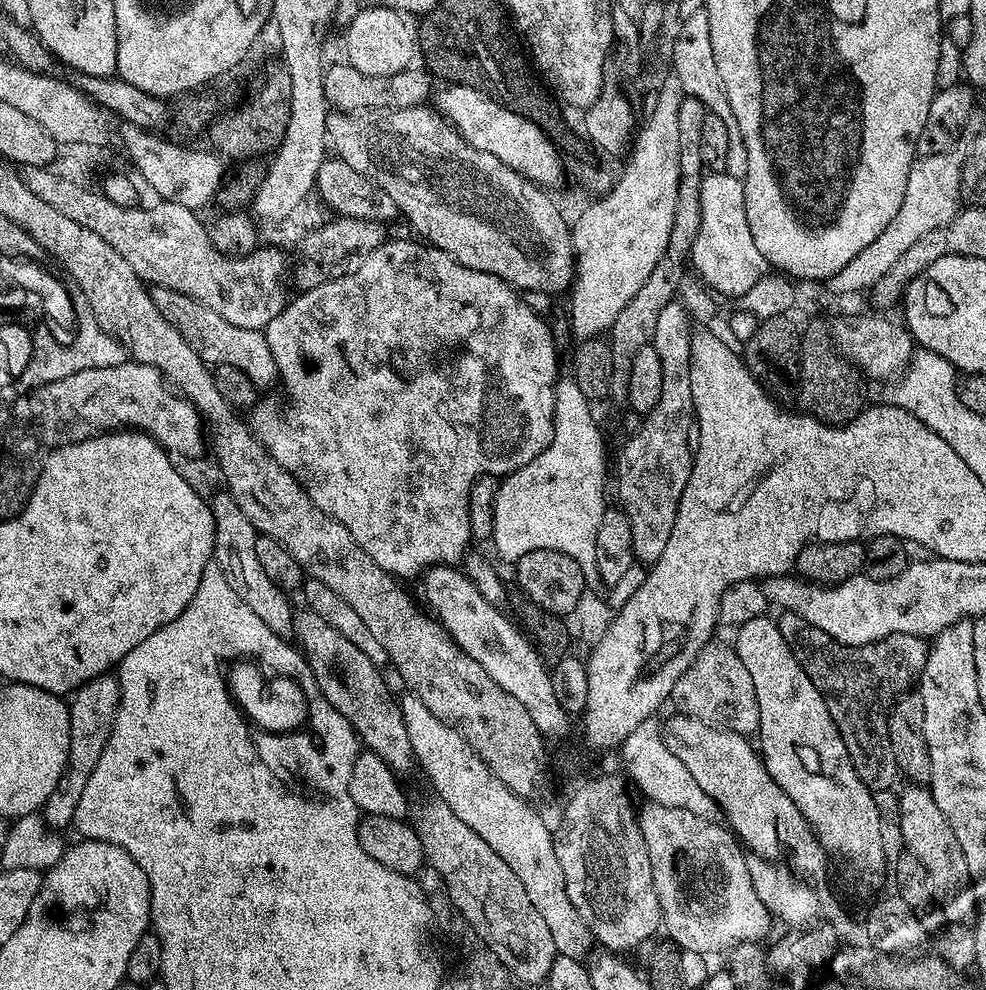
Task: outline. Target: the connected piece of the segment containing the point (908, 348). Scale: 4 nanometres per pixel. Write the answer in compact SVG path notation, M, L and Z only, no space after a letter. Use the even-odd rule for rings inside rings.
M867 312L862 315L846 315L836 319L831 325L832 340L836 349L851 361L867 379L891 380L901 377L909 367L916 350L912 336L907 328L897 324L895 327L885 315Z

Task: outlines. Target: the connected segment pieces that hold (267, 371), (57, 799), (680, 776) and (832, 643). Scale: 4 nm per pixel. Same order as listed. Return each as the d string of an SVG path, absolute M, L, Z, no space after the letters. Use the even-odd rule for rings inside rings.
M153 287L151 293L154 306L158 306L158 314L162 314L162 318L166 318L166 322L170 322L170 326L174 326L178 334L186 338L186 342L190 342L192 349L200 355L205 364L238 366L238 370L243 370L246 378L254 382L257 390L264 390L272 383L274 385L277 383L274 354L270 354L270 346L266 342L263 331L242 330L242 326L234 326L234 322L226 322L222 314L214 314L210 306L202 306L202 302L186 294L178 294L178 290Z
M112 674L94 678L71 693L68 704L70 754L62 778L58 778L58 786L54 786L54 794L46 798L42 809L44 821L50 827L64 830L64 827L72 824L74 810L78 810L78 801L82 798L82 790L86 790L86 782L90 782L90 774L94 774L94 766L98 766L98 758L102 758L102 750L106 750L106 742L110 738L110 730L114 726L119 705L120 681Z
M653 718L642 722L642 726L637 726L632 734L624 739L624 743L618 749L618 755L624 759L624 768L628 771L630 779L636 783L636 788L651 803L661 804L667 808L677 808L678 810L690 810L690 814L698 814L698 818L716 820L718 809L714 798L694 782L690 770L666 750L666 742L662 735L662 724L659 719Z
M810 622L779 625L790 654L806 670L806 678L818 686L818 694L822 694L826 710L830 710L842 742L846 742L858 778L874 794L894 787L898 769L890 746L888 715L896 701L919 681L928 661L929 641L923 636L890 634L873 644L839 644L830 634L810 626Z

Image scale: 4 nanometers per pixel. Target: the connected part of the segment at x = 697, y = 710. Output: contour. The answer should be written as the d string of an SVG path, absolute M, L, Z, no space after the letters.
M705 643L704 648L690 662L686 674L678 678L670 700L676 703L677 713L692 716L703 724L714 724L718 728L729 728L732 732L752 734L760 727L758 698L754 682L750 679L750 670L742 666L735 647L731 643Z

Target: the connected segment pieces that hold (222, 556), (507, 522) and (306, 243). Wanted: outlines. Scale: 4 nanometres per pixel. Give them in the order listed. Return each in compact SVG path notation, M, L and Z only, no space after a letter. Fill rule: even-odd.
M220 490L216 497L211 497L212 513L214 514L214 562L224 572L224 577L228 579L229 586L235 590L254 610L255 616L262 618L270 630L274 630L280 636L287 637L292 630L292 618L294 607L290 601L289 593L283 588L274 586L270 578L266 578L266 570L258 562L258 554L254 554L256 545L257 531L256 527L238 510L234 498L229 496L227 491Z
M568 378L566 382L557 389L556 405L552 411L552 421L554 422L554 434L550 446L546 446L546 450L542 450L542 454L538 454L538 458L534 458L534 462L526 462L526 466L522 466L518 470L514 470L510 475L500 480L500 488L496 491L494 498L494 530L490 541L491 547L496 547L496 552L502 559L508 562L514 562L518 558L522 558L522 554L530 554L530 550L558 550L565 552L570 558L574 558L574 562L578 562L578 566L584 571L585 577L592 578L597 575L596 570L596 539L598 538L598 522L602 522L602 514L606 507L604 501L604 442L600 434L600 428L596 425L596 420L592 417L593 405L582 394L582 390L578 390L576 381Z
M337 215L329 224L308 232L300 240L300 253L296 256L296 265L290 268L290 284L300 292L309 292L314 286L322 286L327 280L345 276L350 270L348 251L352 248L352 240L364 240L365 253L378 250L386 239L385 225L378 221L364 221L362 218L352 218Z

